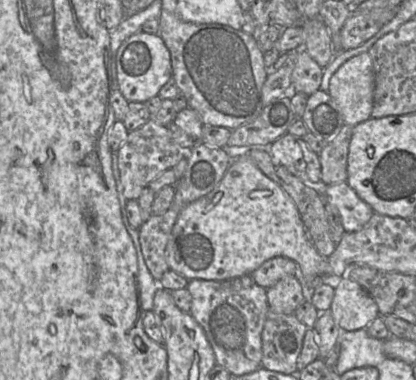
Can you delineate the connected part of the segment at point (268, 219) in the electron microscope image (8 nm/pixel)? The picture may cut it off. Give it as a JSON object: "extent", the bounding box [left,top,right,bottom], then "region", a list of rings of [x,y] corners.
{"extent":[165,154,324,280],"region":[[[242,154],[232,159],[222,180],[207,195],[187,205],[178,215],[165,248],[169,269],[188,280],[230,280],[251,275],[265,261],[287,257],[299,267],[299,276],[313,276],[313,270],[324,264],[324,258],[308,238],[301,215],[292,198]]]}

